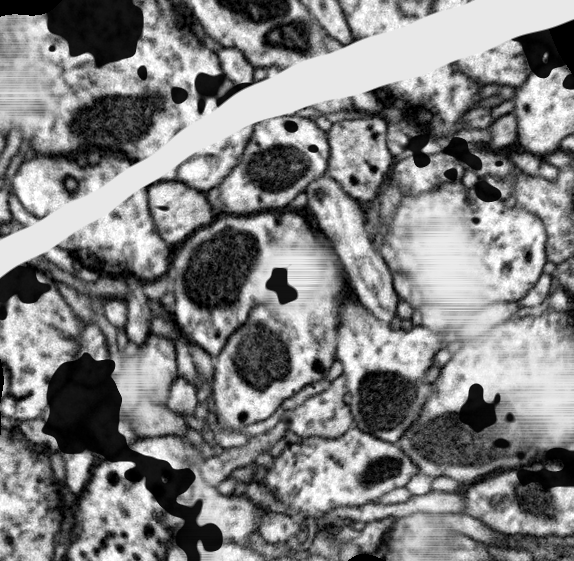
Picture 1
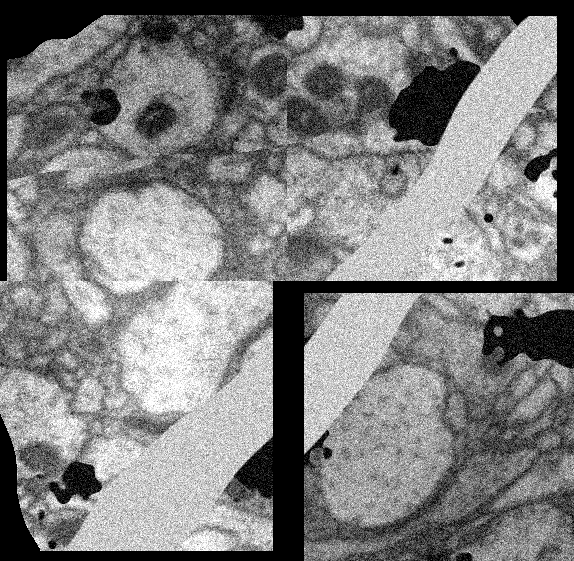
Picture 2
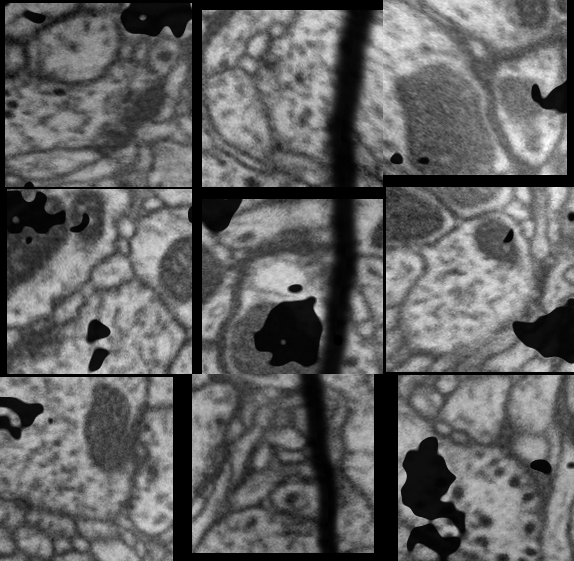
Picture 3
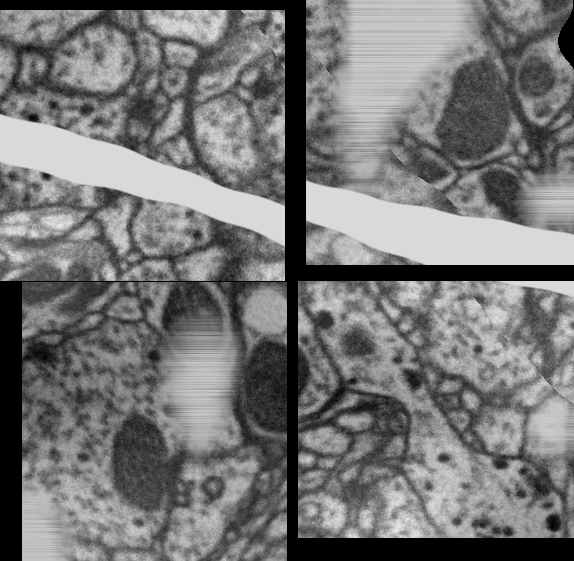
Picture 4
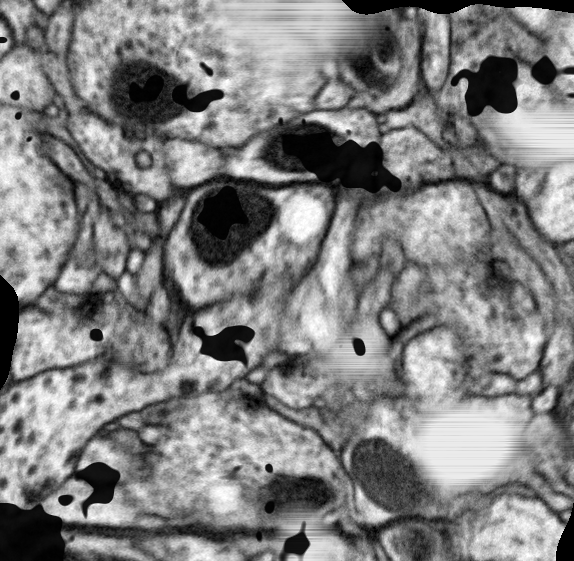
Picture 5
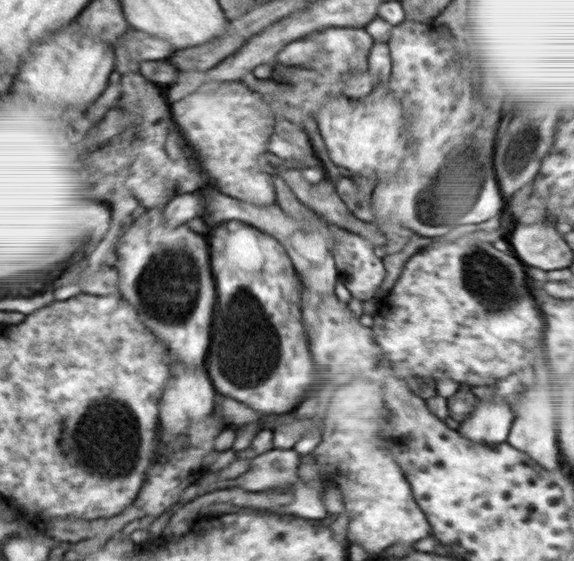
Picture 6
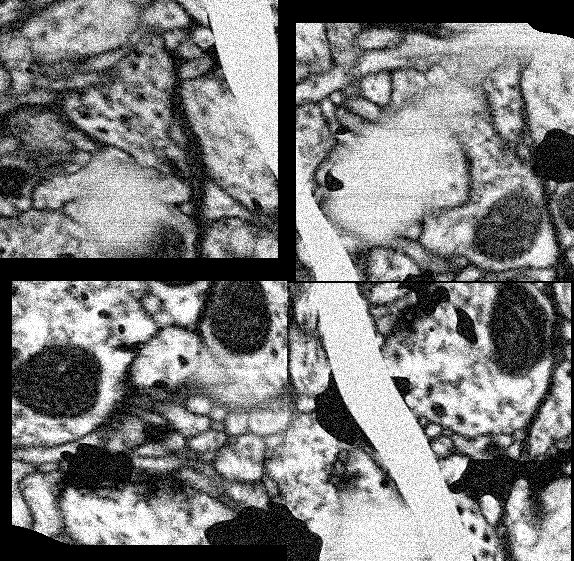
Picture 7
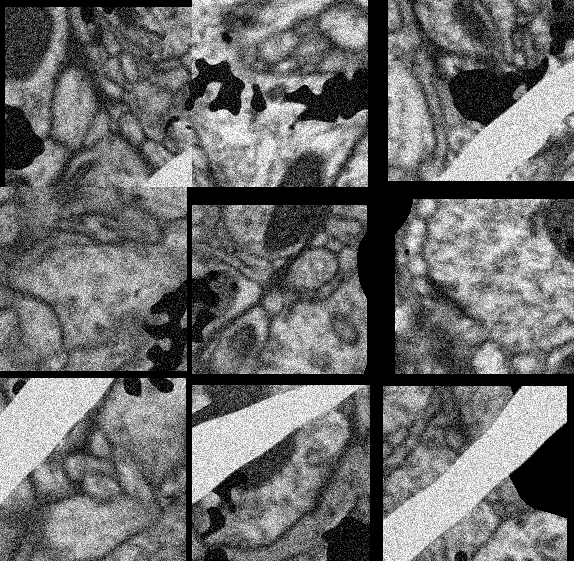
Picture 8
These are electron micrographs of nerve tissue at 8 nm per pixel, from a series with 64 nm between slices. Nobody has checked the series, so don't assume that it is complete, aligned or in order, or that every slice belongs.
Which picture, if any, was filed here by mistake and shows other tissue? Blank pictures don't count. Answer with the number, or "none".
2

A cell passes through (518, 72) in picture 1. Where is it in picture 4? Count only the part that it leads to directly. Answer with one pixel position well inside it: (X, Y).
(100, 60)

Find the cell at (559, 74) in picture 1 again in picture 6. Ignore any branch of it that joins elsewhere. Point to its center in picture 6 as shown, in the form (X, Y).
(173, 7)

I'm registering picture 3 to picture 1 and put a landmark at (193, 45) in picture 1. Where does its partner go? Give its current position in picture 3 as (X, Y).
(79, 322)

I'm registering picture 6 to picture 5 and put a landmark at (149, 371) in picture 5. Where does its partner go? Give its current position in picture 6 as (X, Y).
(378, 399)

